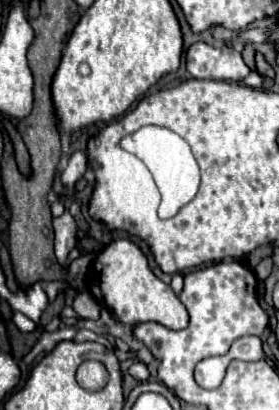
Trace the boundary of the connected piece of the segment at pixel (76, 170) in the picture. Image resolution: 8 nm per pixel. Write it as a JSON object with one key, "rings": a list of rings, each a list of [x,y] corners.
{"rings":[[[75,151],[69,157],[65,169],[61,171],[61,183],[65,187],[71,187],[71,185],[75,185],[85,175],[85,171],[87,171],[87,157],[85,157],[83,151]]]}

